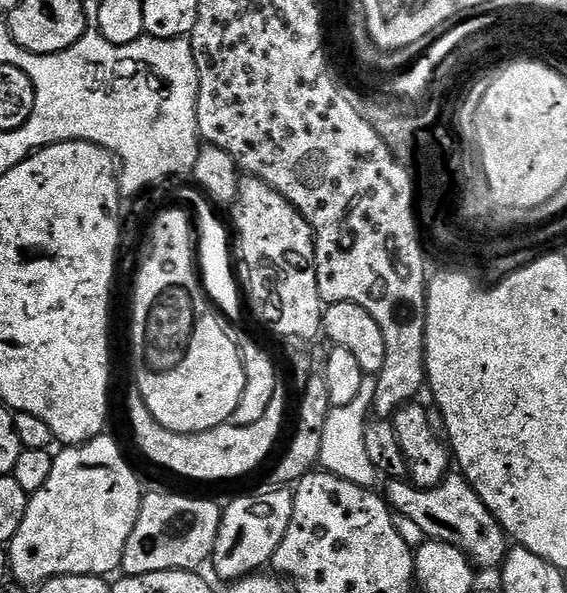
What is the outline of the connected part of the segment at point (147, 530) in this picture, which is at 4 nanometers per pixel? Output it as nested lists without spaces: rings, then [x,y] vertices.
[[[144,493],[143,503],[137,516],[137,524],[133,524],[133,532],[129,532],[129,540],[123,553],[122,573],[126,577],[145,576],[153,572],[166,570],[200,569],[199,565],[210,559],[213,544],[217,540],[217,528],[223,515],[220,503],[210,502],[207,498],[186,498],[183,494],[150,494]]]

